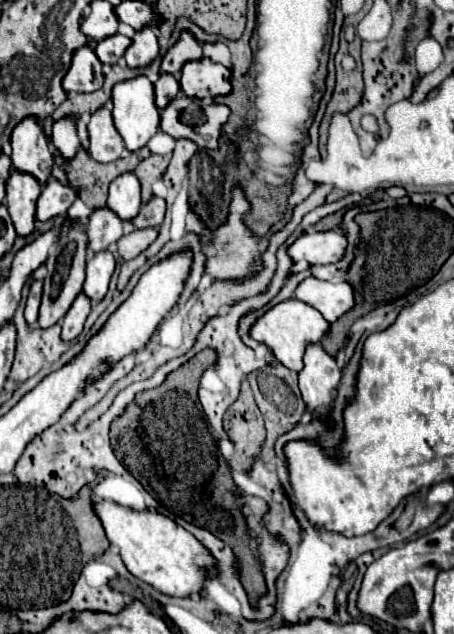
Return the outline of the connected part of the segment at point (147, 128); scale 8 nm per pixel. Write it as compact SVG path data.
M139 76L129 82L121 82L113 88L113 104L115 104L115 108L113 108L115 126L125 142L125 148L131 152L143 148L157 134L159 122L161 122L159 108L153 100L153 84L145 76Z

